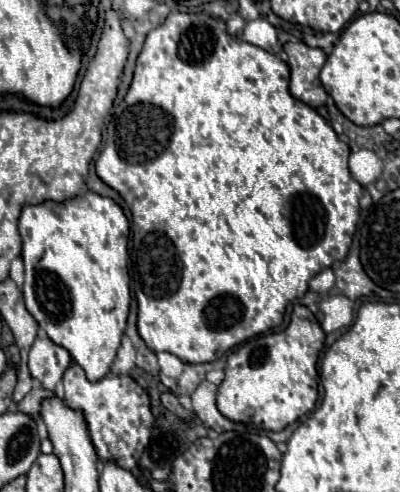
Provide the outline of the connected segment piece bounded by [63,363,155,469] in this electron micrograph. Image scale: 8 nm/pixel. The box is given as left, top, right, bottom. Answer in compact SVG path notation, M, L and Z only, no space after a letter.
M77 363L67 367L63 373L63 383L67 405L81 409L85 415L99 459L117 459L117 463L125 469L135 469L139 461L137 449L145 449L147 437L151 437L151 427L155 425L149 395L135 383L131 375L109 373L99 381L89 381Z

